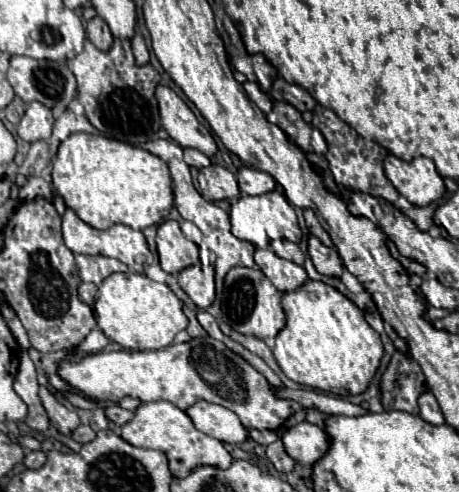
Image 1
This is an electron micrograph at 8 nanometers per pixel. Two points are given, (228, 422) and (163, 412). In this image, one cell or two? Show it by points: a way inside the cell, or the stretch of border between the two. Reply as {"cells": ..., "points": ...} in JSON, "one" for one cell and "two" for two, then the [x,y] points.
{"cells":"two","points":[[186,412],[186,415],[190,417],[198,431],[202,431],[202,433],[206,433],[206,435],[215,437],[218,441],[225,443]]}

